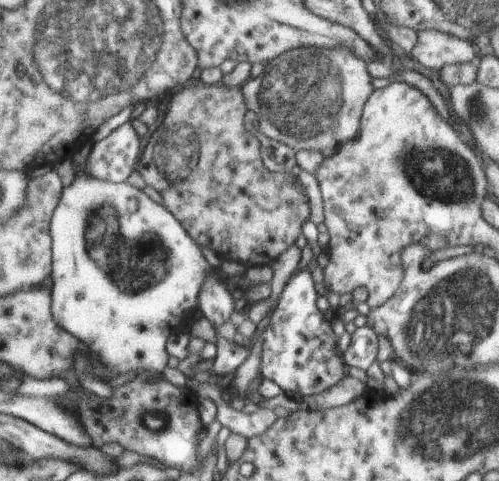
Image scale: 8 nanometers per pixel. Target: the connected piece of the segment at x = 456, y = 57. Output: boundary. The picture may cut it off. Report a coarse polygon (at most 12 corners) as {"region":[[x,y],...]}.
{"region":[[427,29],[416,33],[409,54],[439,71],[445,64],[473,62],[460,37]]}

